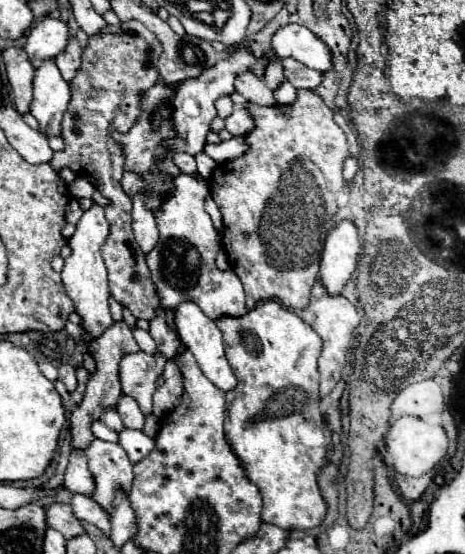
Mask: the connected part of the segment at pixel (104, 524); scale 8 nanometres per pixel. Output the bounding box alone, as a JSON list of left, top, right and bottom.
[72,494,108,536]

